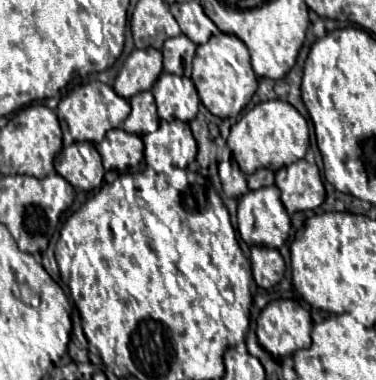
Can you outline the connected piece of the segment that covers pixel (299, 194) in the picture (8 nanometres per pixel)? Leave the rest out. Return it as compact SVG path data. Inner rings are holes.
M306 159L276 171L276 187L280 189L282 203L290 215L316 209L326 197L316 163L308 163Z

